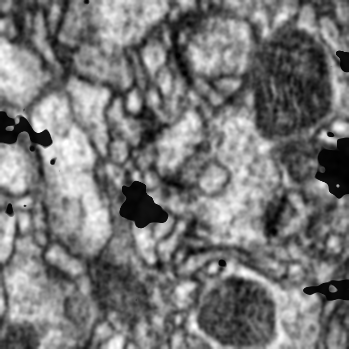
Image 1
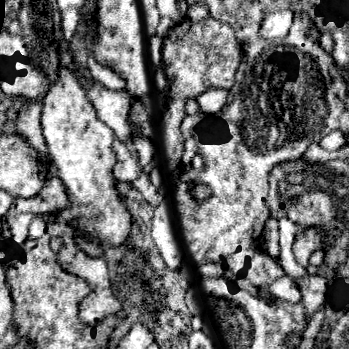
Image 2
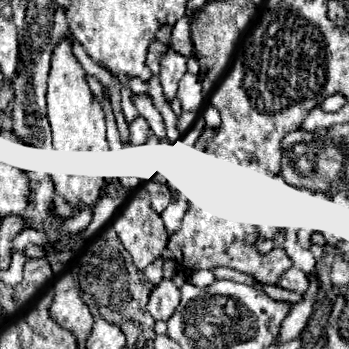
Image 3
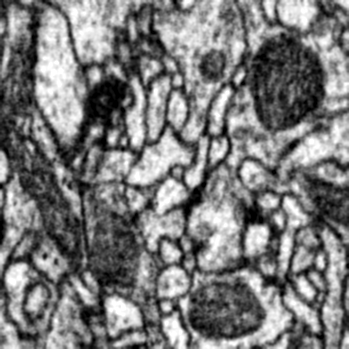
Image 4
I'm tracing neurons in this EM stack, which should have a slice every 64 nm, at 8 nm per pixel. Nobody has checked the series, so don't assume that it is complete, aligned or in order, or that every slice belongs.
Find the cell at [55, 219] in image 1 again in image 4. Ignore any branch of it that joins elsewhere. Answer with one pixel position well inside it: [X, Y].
[61, 89]

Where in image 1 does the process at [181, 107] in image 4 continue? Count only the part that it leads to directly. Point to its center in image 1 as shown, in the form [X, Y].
[165, 80]

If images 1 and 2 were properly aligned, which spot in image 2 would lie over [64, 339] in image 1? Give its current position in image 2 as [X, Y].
[76, 342]

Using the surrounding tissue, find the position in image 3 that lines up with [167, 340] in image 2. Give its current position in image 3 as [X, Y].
[135, 348]

